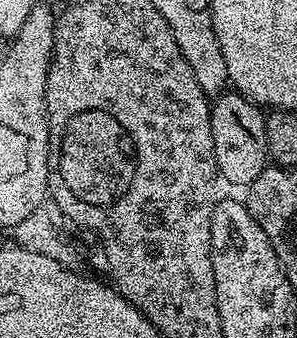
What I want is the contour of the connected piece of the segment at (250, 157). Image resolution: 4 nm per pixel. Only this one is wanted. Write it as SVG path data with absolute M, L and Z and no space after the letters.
M226 91L212 102L209 118L213 136L213 158L217 172L233 185L248 187L270 164L266 114L262 106L247 100L242 93Z

